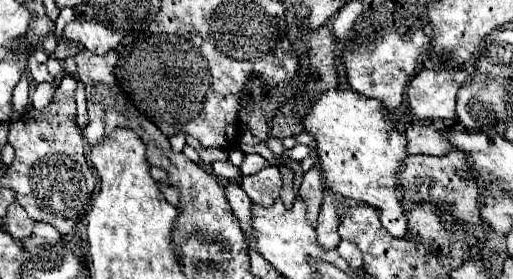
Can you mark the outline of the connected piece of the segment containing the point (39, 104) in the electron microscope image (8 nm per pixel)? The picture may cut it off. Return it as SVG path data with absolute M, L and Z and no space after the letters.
M40 83L36 87L36 91L32 93L32 107L34 109L42 109L46 107L50 101L52 101L52 95L54 95L54 89L50 83Z

